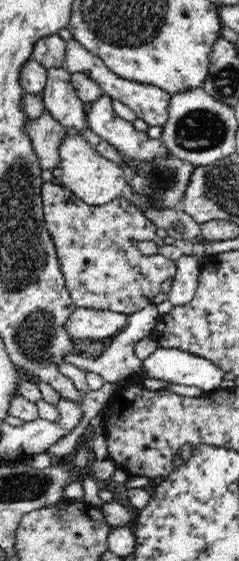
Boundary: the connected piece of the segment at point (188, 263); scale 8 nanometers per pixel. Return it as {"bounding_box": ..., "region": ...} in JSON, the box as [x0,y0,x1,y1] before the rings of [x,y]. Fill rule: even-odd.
{"bounding_box":[167,255,207,305],"region":[[[184,255],[177,259],[176,269],[172,277],[172,288],[167,296],[173,305],[189,303],[196,292],[199,274],[207,256],[203,258]]]}

